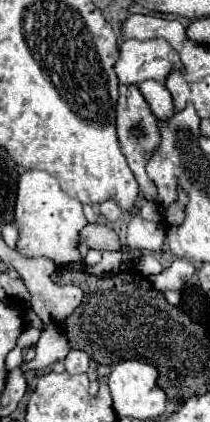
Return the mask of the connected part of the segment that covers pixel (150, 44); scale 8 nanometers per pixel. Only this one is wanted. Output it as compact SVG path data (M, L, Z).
M126 39L120 45L120 57L114 63L120 83L142 83L146 79L164 81L176 67L182 67L180 59L164 39Z

